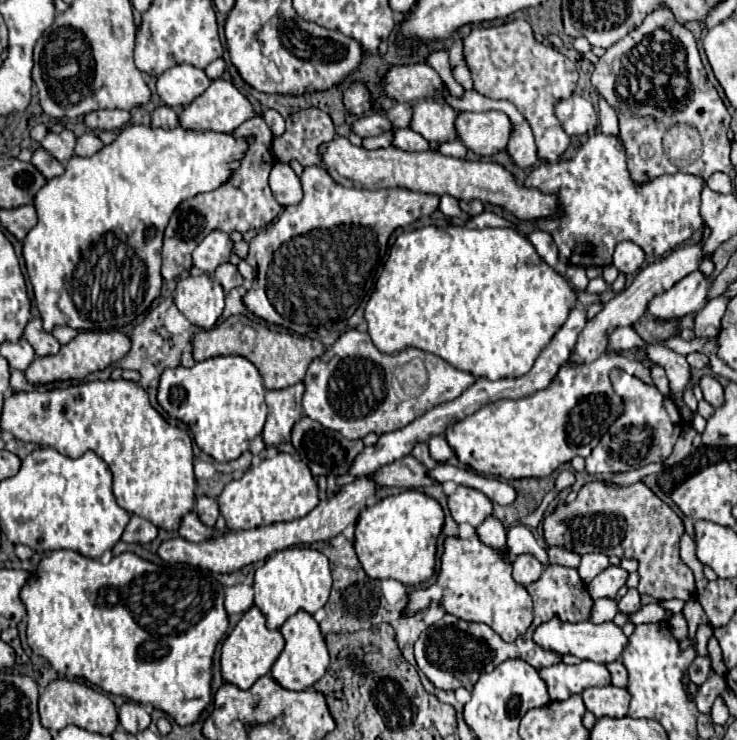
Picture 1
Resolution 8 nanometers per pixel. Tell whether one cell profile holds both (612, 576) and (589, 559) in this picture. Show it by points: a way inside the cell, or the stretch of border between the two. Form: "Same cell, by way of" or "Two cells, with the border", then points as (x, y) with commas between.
Two cells, with the border (587, 585), (600, 572), (611, 566)

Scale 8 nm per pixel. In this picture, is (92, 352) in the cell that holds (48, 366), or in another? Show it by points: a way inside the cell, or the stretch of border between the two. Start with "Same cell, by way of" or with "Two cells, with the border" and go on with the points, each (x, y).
Same cell, by way of (57, 371), (81, 368)

